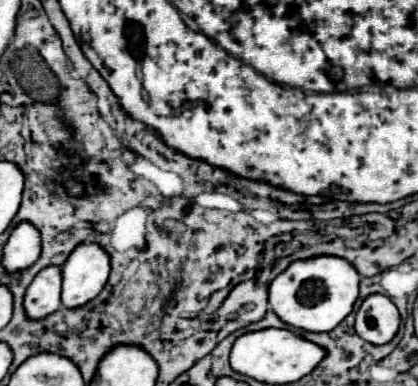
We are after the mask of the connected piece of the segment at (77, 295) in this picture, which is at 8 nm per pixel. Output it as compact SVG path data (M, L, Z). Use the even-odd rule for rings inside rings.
M80 243L62 265L62 305L80 307L92 301L110 275L110 255L98 243Z

